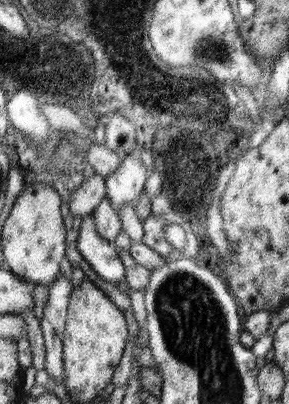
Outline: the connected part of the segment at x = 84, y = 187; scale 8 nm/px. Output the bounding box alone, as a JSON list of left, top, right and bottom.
[68,173,106,217]

